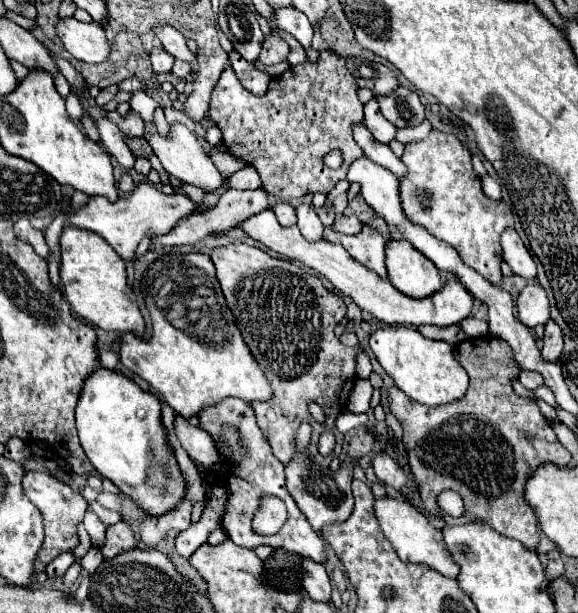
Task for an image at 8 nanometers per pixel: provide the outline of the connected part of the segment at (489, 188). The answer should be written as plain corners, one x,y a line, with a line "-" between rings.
483,176
481,182
483,182
483,192
485,192
487,198
501,200
501,186
499,186
497,180
493,180
491,176

